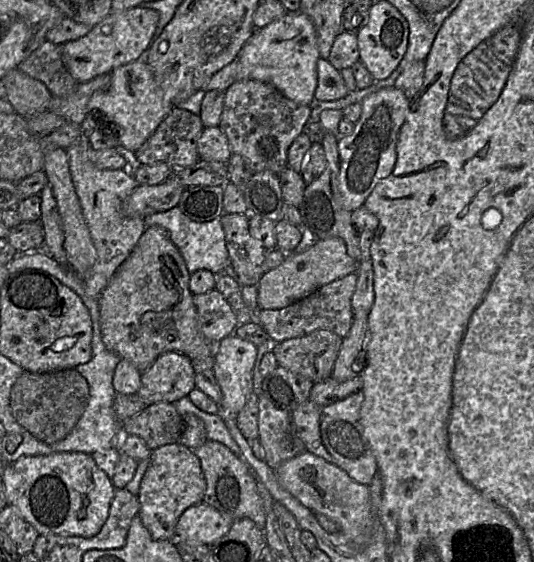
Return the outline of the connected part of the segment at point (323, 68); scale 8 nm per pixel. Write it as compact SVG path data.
M319 58L317 61L317 87L314 93L316 101L334 101L345 97L348 88L337 70L328 60Z

